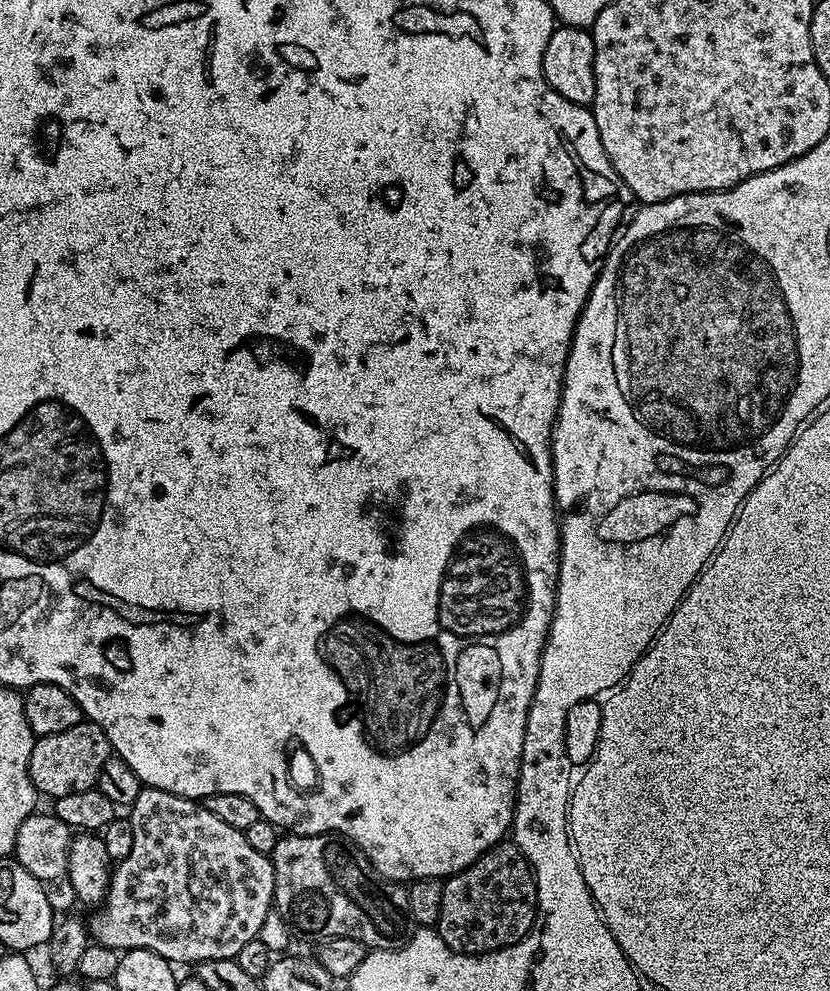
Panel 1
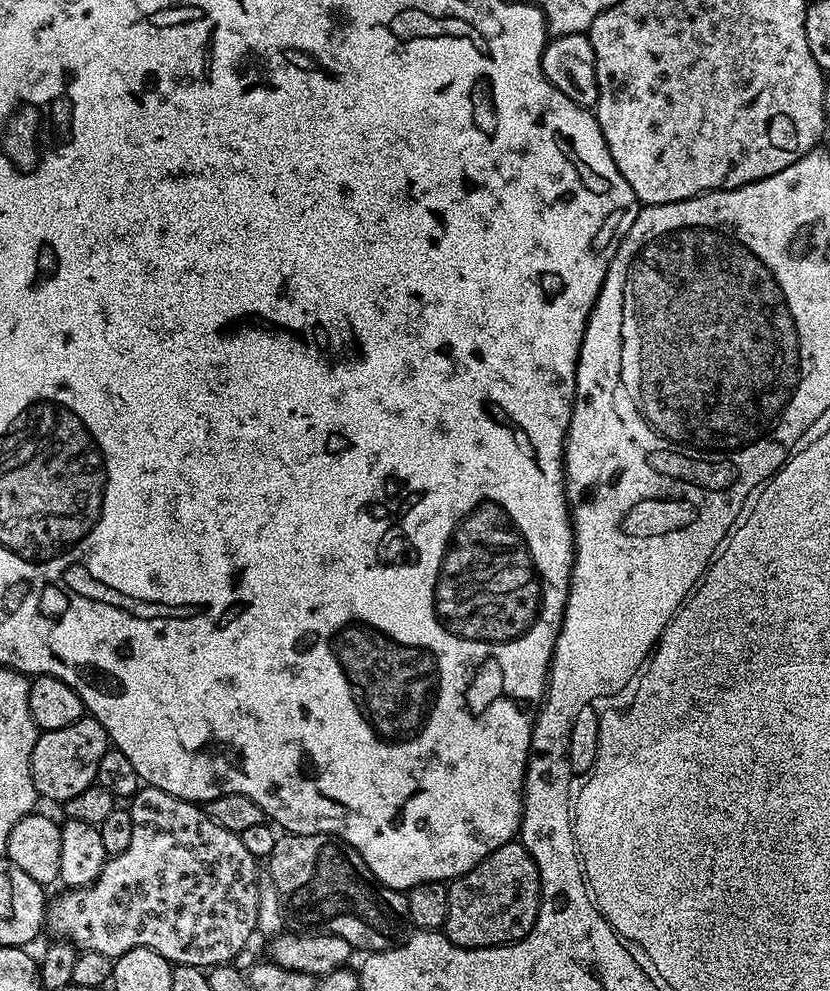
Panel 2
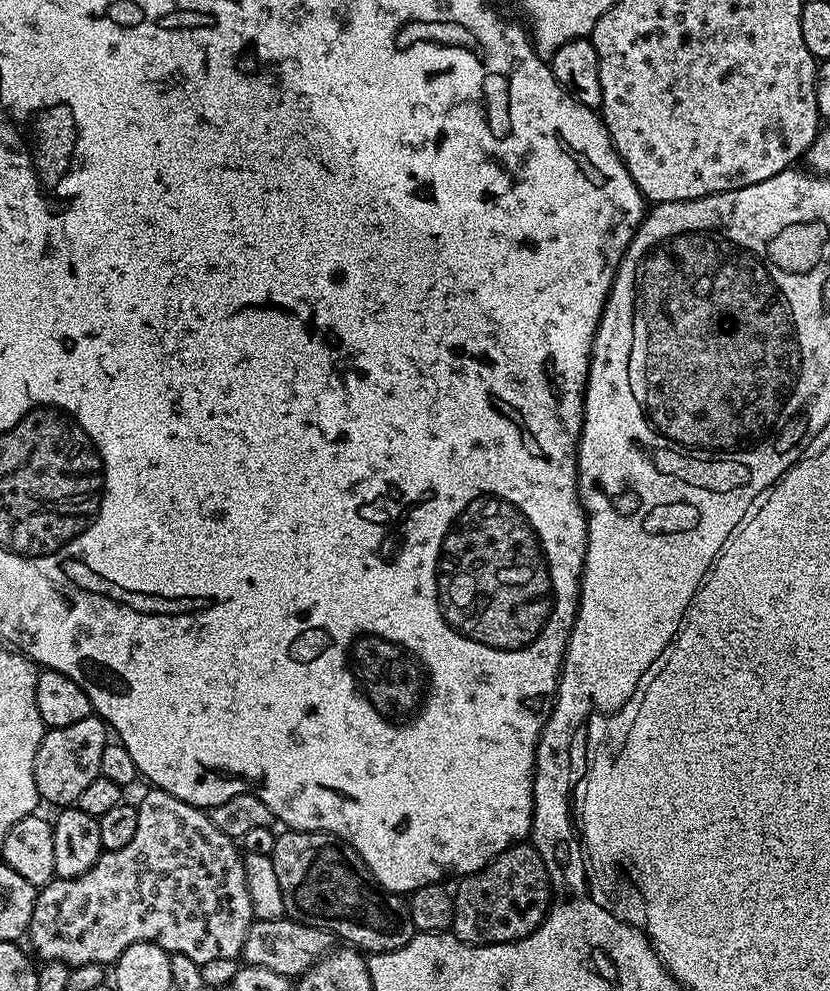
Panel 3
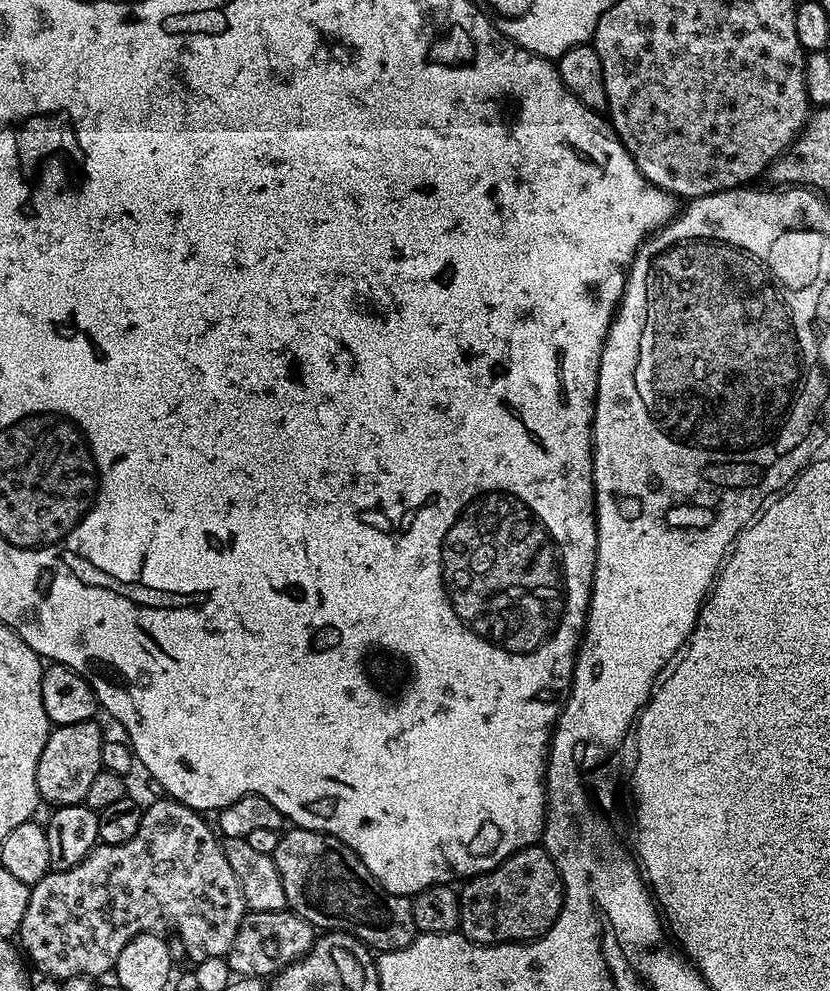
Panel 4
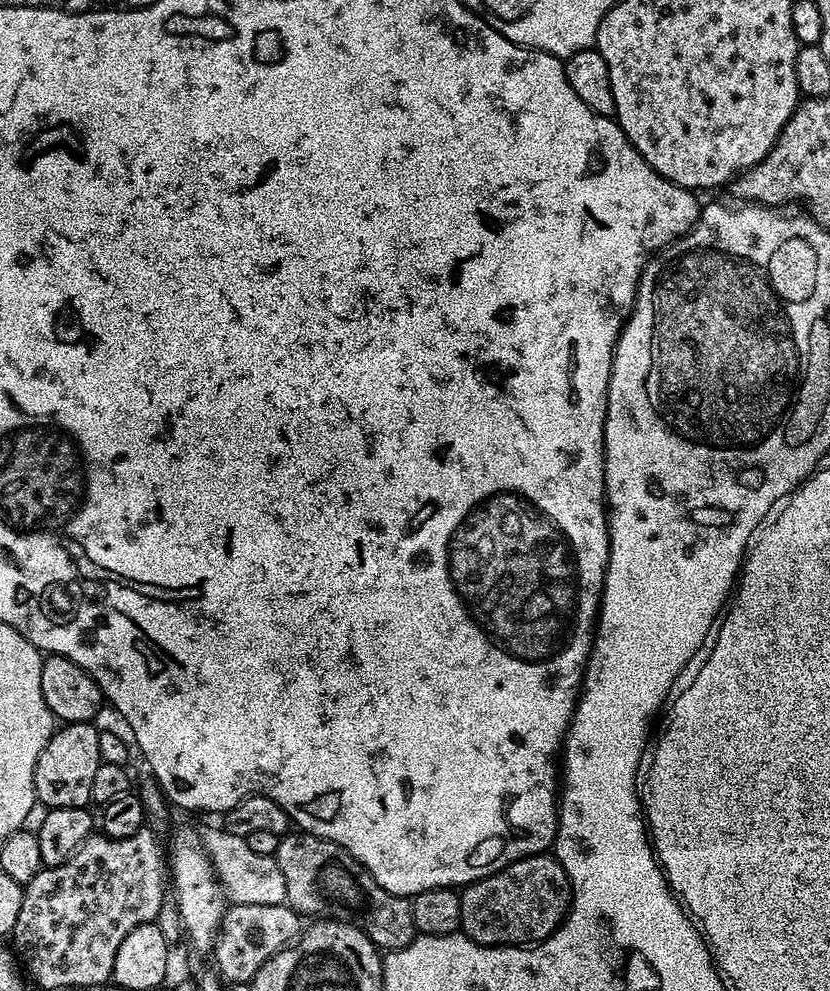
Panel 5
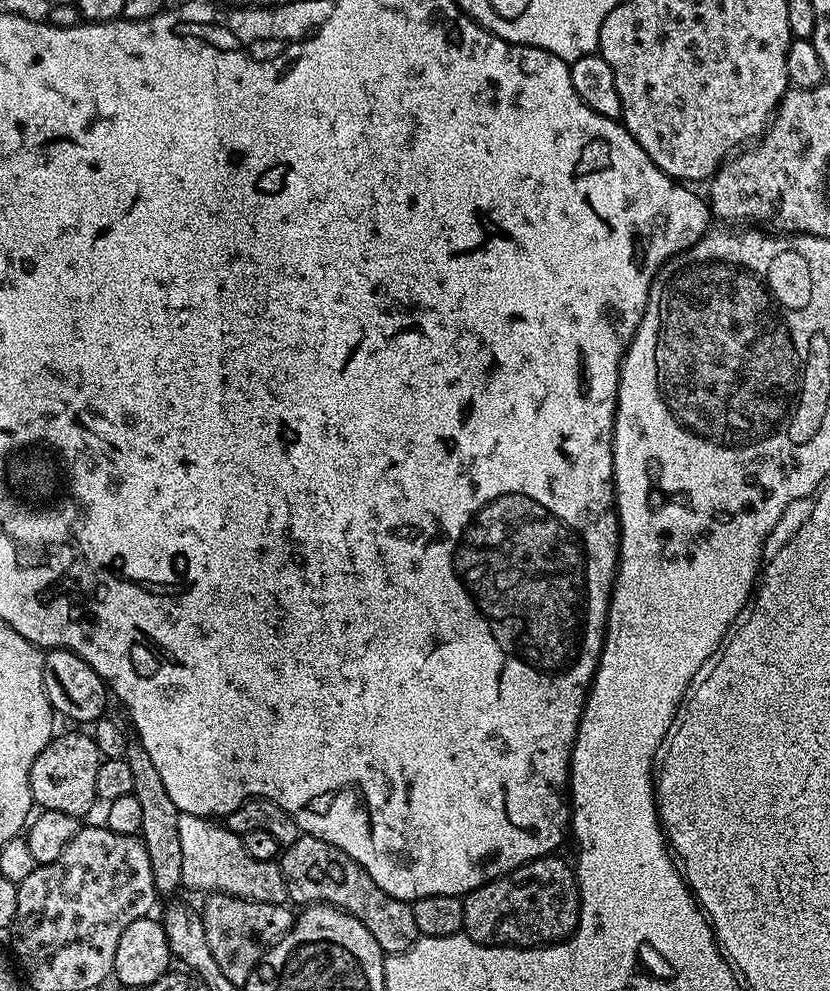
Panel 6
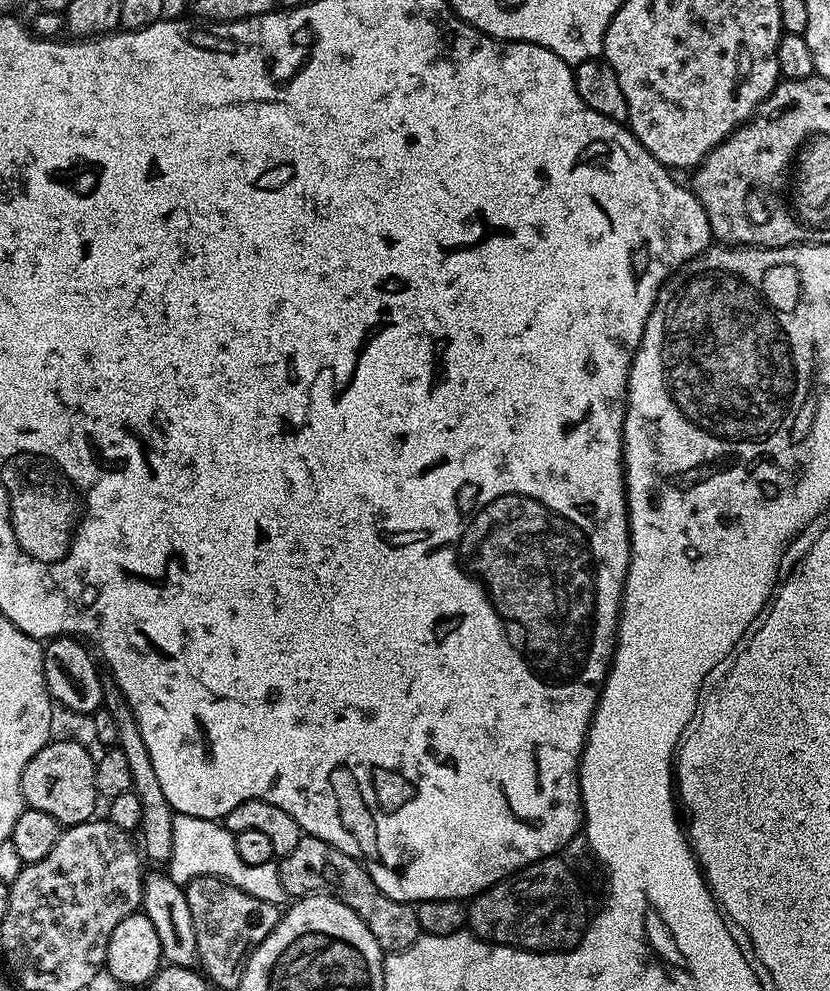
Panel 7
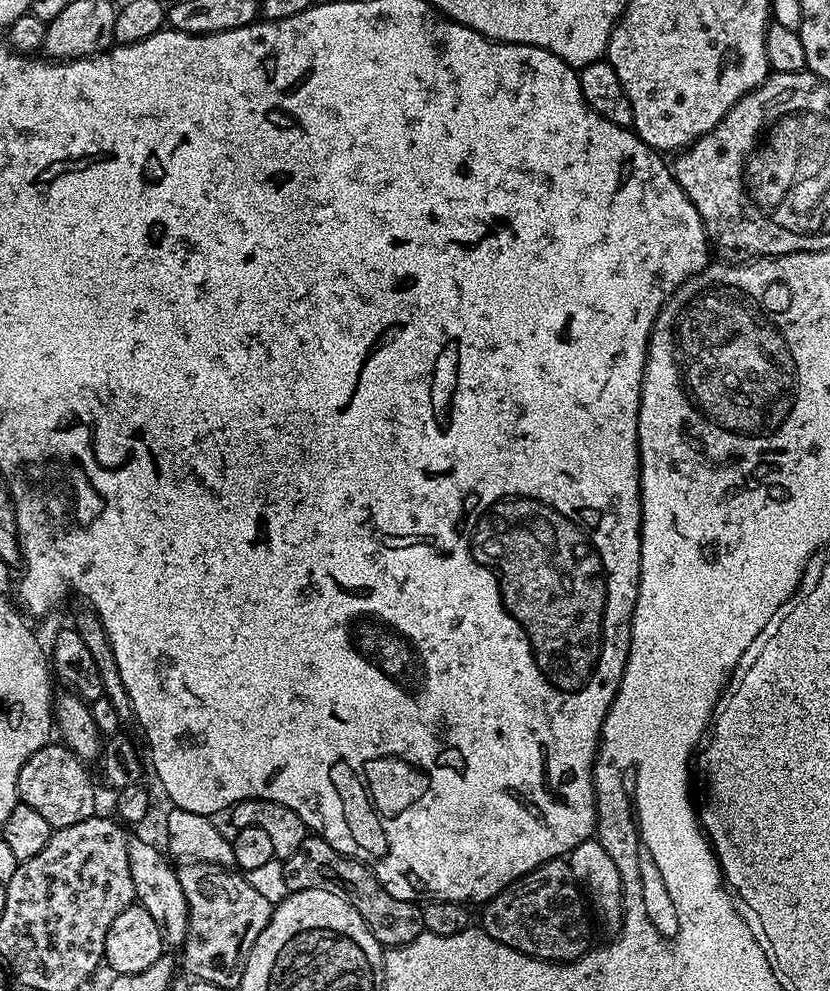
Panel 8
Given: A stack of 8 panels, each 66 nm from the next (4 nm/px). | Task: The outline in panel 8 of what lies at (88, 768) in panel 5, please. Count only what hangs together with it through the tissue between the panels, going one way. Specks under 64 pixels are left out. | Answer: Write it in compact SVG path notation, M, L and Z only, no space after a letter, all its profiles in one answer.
M49 742L42 750L35 752L22 766L18 774L16 794L19 803L30 806L50 822L55 830L74 826L97 815L96 788L88 777L85 761L79 760L69 748L60 742Z

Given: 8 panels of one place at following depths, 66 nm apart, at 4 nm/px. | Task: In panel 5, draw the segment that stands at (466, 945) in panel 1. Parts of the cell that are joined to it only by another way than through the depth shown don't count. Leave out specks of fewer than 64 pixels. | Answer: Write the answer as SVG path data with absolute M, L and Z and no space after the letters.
M540 852L506 865L459 893L459 931L485 946L531 946L551 936L572 907L572 883L555 855Z

